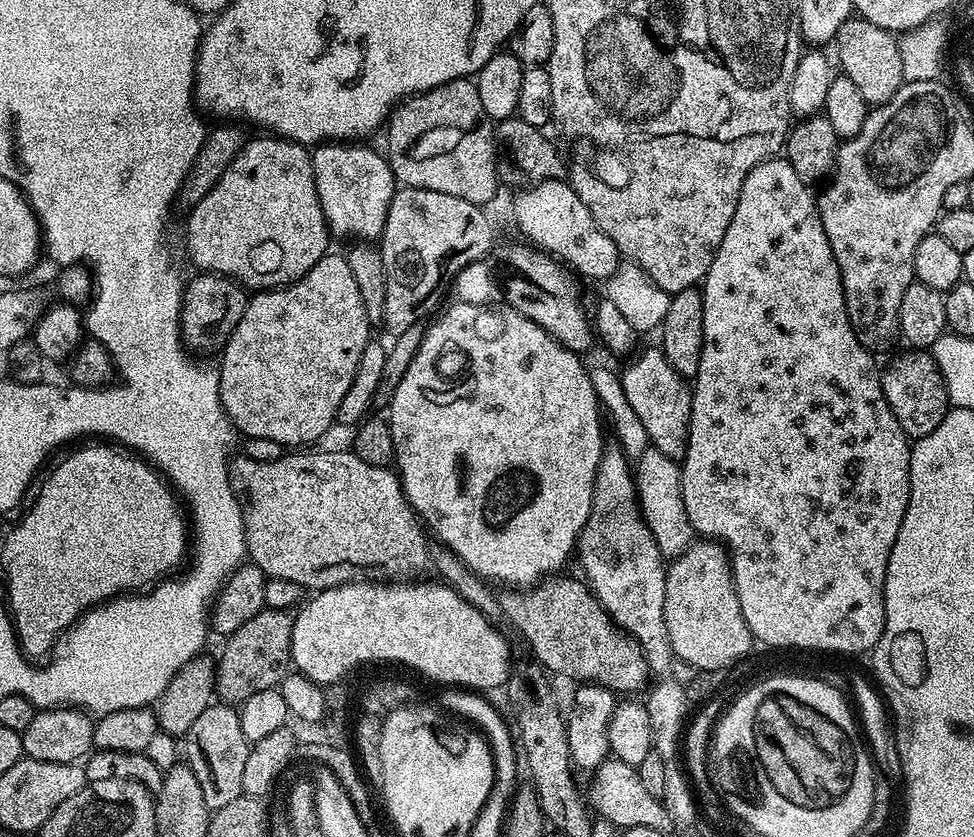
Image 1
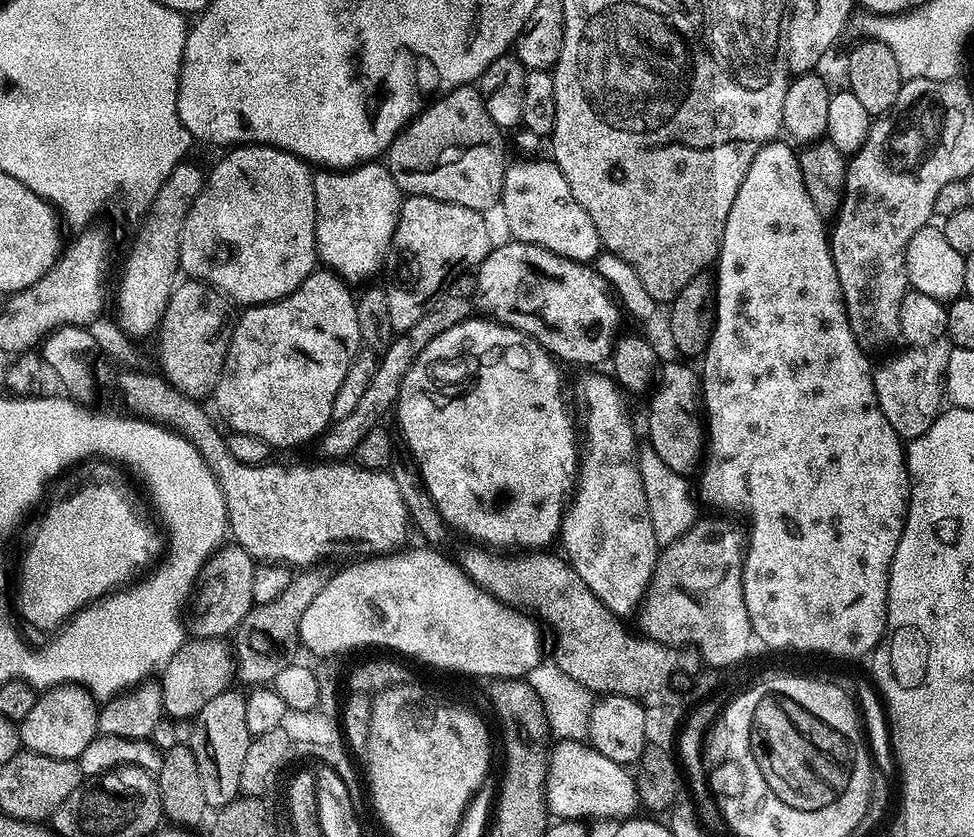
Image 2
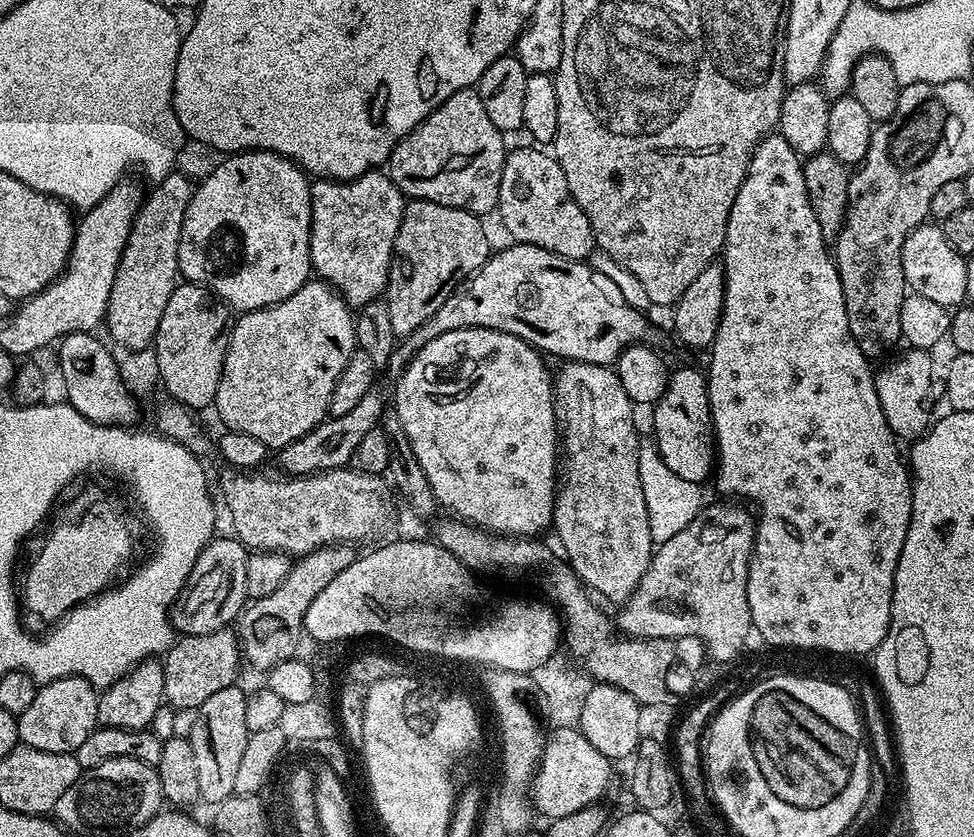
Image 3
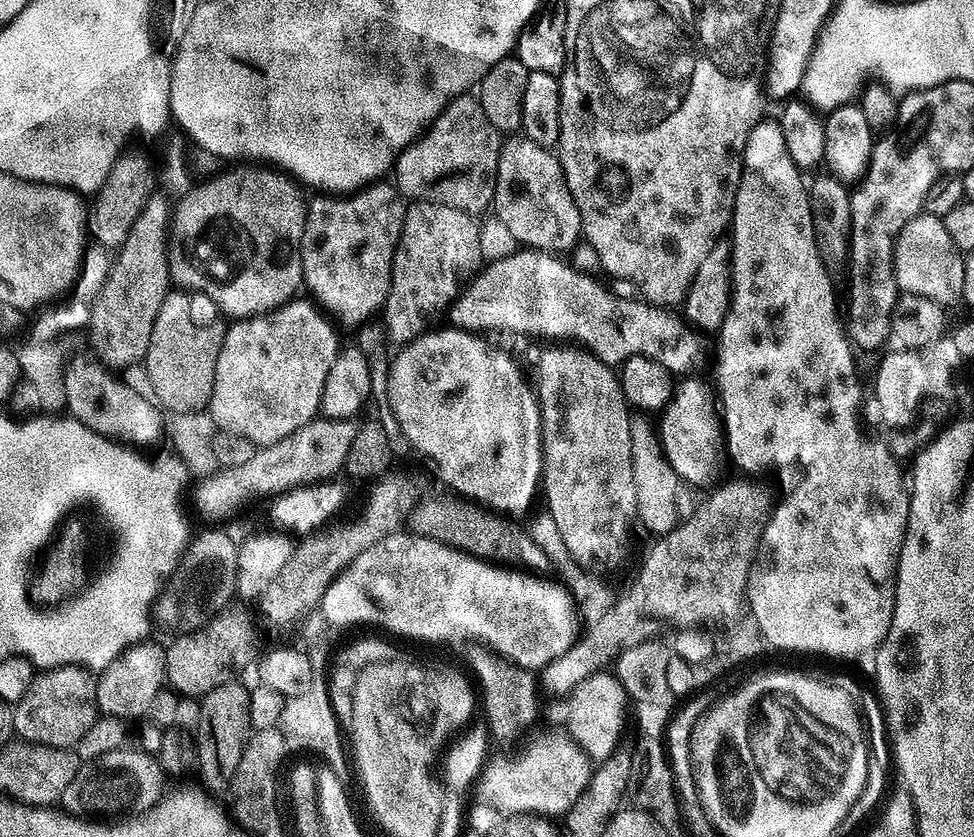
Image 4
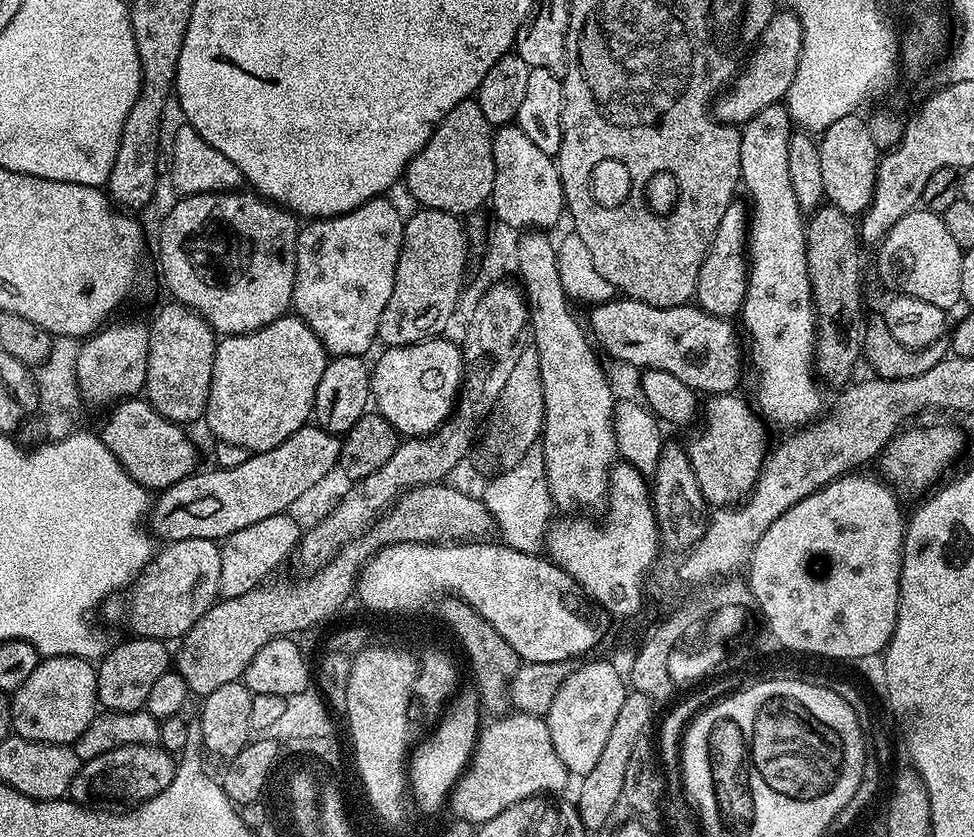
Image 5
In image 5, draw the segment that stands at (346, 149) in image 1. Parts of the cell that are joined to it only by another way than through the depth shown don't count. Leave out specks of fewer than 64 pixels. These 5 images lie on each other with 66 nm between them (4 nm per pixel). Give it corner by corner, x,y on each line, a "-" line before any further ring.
377,198
350,210
341,216
325,216
313,219
296,234
296,281
292,295
295,315
314,330
314,334
333,356
364,356
377,343
378,322
382,322
382,310
390,302
390,290
394,290
394,274
400,251
404,245
405,217
388,201

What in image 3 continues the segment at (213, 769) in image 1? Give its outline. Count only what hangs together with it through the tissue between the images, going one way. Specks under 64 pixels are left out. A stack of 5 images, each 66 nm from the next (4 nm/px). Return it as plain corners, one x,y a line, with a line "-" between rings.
233,686
218,690
218,694
206,698
206,702
202,702
202,706
195,709
196,721
192,724
190,739
194,746
194,762
198,766
200,800
209,800
209,805
218,805
234,793
238,765
242,763
242,753
246,750
248,741
247,701
248,692
240,689
240,686

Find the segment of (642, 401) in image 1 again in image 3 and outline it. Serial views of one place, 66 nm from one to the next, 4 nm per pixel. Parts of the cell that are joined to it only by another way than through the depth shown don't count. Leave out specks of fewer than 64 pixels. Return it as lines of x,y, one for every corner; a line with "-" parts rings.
680,368
677,372
675,369
668,377
668,388
651,412
654,443
662,454
662,462
678,478
686,478
694,486
703,485
703,480
714,472
714,433
705,373
696,368

